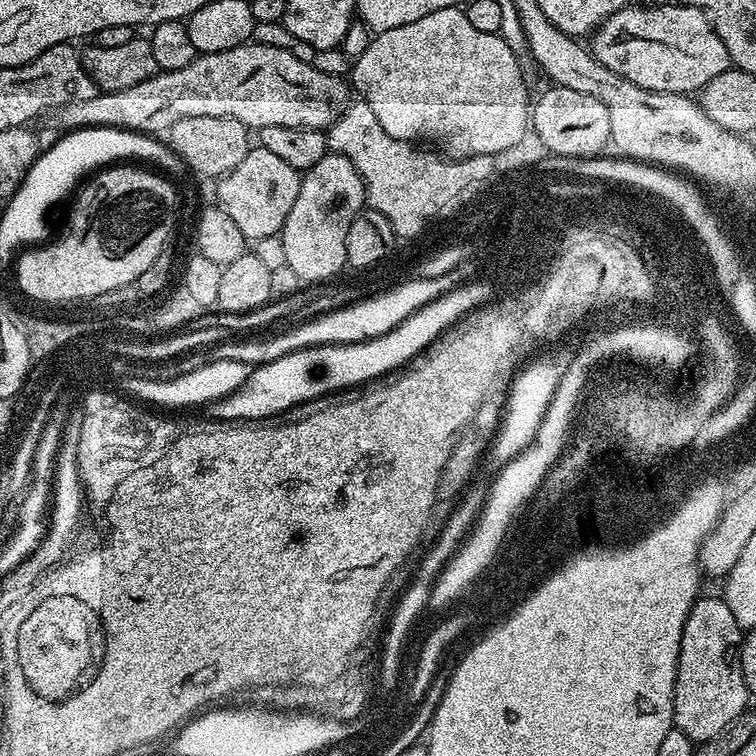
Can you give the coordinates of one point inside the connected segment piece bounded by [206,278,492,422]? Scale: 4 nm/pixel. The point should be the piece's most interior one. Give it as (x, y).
(315, 375)

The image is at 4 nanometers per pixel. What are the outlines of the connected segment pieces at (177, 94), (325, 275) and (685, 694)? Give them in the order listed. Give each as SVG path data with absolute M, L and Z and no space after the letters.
M249 42L242 46L234 46L234 50L222 50L218 54L206 52L197 55L196 59L190 62L190 66L182 66L182 70L170 70L169 72L157 71L155 76L146 78L146 82L138 82L138 86L130 86L126 90L118 90L117 92L100 92L94 98L88 98L82 102L63 104L62 107L55 109L51 113L50 119L58 127L64 128L60 130L75 130L77 128L123 128L127 131L139 132L141 134L160 134L156 132L162 132L164 134L176 122L181 122L184 118L206 118L207 116L210 118L232 117L244 124L248 130L259 130L266 126L294 126L295 128L318 128L327 130L332 127L334 122L338 122L338 118L347 110L350 103L348 92L350 93L349 85L341 77L322 74L322 70L318 70L313 64L298 62L298 58L294 58L294 54L290 54L290 50L278 50L278 46L262 46L255 42Z
M324 156L322 162L303 173L298 198L294 198L294 206L290 206L290 214L286 214L286 222L278 233L286 250L286 267L294 270L302 282L339 277L348 262L346 234L350 234L350 222L365 207L364 183L358 170L345 156Z
M701 595L684 623L674 682L672 722L693 742L714 738L722 733L749 707L750 693L742 678L740 653L742 629L724 599Z

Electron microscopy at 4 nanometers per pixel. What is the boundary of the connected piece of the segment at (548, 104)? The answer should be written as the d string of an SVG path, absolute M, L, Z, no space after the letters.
M555 86L535 97L530 108L530 128L536 136L553 152L553 157L578 156L581 158L596 158L605 147L609 147L610 110L598 98L590 94L582 94L578 90L566 90Z

